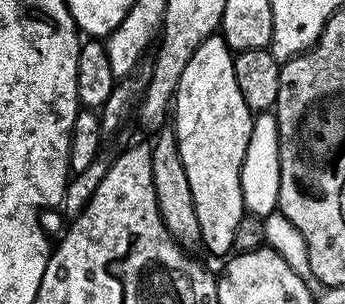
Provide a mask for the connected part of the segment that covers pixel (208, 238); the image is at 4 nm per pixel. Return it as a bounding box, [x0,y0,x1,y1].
[171,34,254,258]

